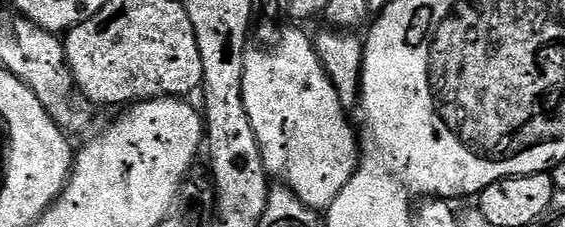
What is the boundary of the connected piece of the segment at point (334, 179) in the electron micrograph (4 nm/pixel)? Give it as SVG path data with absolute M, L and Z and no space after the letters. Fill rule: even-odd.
M283 30L279 34L279 39L268 50L249 48L245 52L245 64L243 65L243 75L241 76L241 92L245 100L245 112L249 112L249 124L253 124L253 132L257 136L257 144L261 148L261 156L263 157L263 163L268 175L276 183L282 184L288 190L294 192L310 210L326 211L327 207L333 204L333 200L337 200L341 188L345 188L345 184L349 184L349 180L355 175L356 170L358 170L361 146L357 141L356 127L355 130L351 127L351 122L347 119L348 111L341 104L341 100L337 96L337 88L333 88L333 80L329 80L329 76L317 56L312 35L307 35L303 30Z

